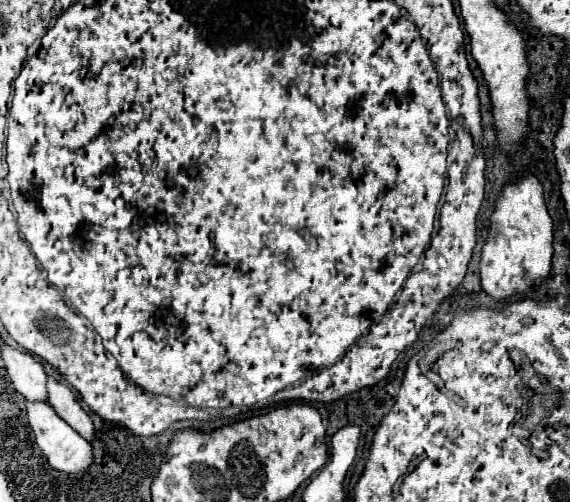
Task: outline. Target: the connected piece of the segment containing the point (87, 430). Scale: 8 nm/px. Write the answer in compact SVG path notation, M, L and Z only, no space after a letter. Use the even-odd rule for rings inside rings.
M52 376L48 378L48 394L50 394L50 406L62 416L80 436L84 436L88 442L94 440L96 428L90 418L90 414L82 408L82 404L76 400L72 390L60 382L56 382Z

